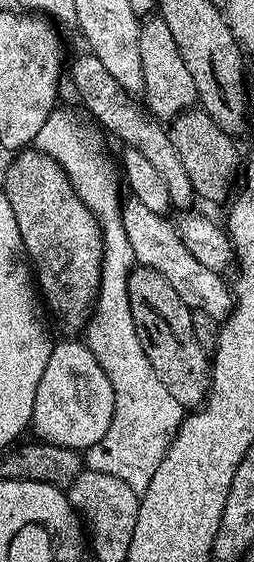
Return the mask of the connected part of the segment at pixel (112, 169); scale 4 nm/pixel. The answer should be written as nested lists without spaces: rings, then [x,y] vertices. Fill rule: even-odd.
[[[54,108],[47,120],[43,120],[35,146],[42,154],[58,162],[63,172],[67,172],[79,200],[83,200],[95,216],[103,240],[101,286],[97,289],[95,309],[83,331],[83,341],[99,362],[99,368],[107,372],[107,380],[111,380],[111,388],[115,392],[115,412],[111,416],[107,436],[84,451],[83,462],[90,470],[123,480],[127,488],[140,496],[144,494],[147,484],[151,484],[155,468],[159,468],[163,456],[167,456],[173,444],[173,438],[181,427],[183,408],[159,382],[145,346],[137,335],[128,299],[128,278],[137,261],[135,252],[131,252],[127,231],[123,228],[123,198],[117,195],[119,172],[114,163],[112,166],[101,155],[96,138],[92,128],[84,126],[75,115],[60,114],[60,109]]]

